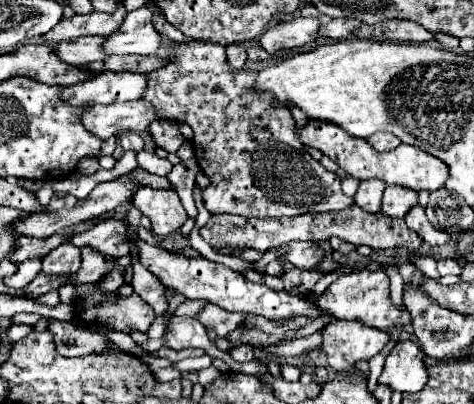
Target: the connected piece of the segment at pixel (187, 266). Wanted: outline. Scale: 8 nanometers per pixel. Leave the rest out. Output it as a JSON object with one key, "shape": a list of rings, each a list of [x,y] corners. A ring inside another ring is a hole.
{"shape":[[[135,236],[135,244],[139,248],[139,260],[145,268],[149,268],[163,286],[177,290],[179,294],[183,294],[185,298],[201,298],[213,304],[219,304],[221,308],[229,310],[229,312],[245,312],[245,314],[257,314],[269,320],[281,320],[281,318],[289,318],[289,316],[317,316],[319,312],[315,308],[311,308],[311,302],[305,298],[297,298],[297,296],[289,296],[285,290],[271,290],[263,284],[253,284],[249,280],[245,280],[241,274],[229,270],[223,264],[215,264],[209,262],[205,258],[185,258],[185,256],[177,256],[161,246],[151,246],[145,244],[141,238]]]}

